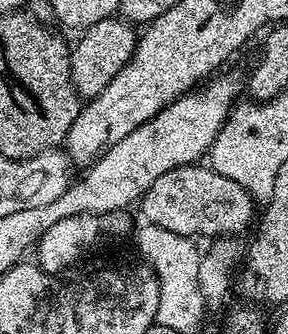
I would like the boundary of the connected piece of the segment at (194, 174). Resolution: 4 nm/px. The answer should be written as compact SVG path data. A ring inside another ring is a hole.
M198 162L180 165L160 175L140 199L142 220L193 238L222 238L234 234L230 232L242 232L246 227L249 229L256 220L256 201L248 194L248 190L232 182L232 178L224 178L224 174L216 169L201 166Z

